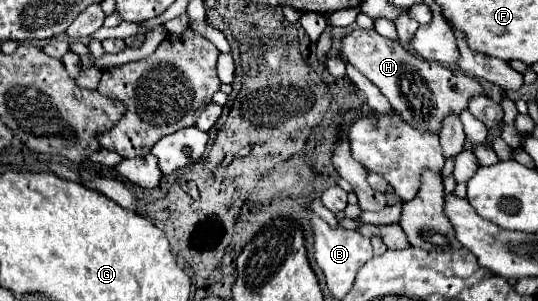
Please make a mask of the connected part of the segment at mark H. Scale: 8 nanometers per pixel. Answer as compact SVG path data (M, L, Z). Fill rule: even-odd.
M356 29L342 41L340 57L350 61L364 77L368 77L404 123L418 131L440 133L442 121L448 115L460 115L468 109L474 95L484 95L482 85L456 67L444 67L432 61L420 61L414 53L404 49L398 41L378 35L374 29Z

